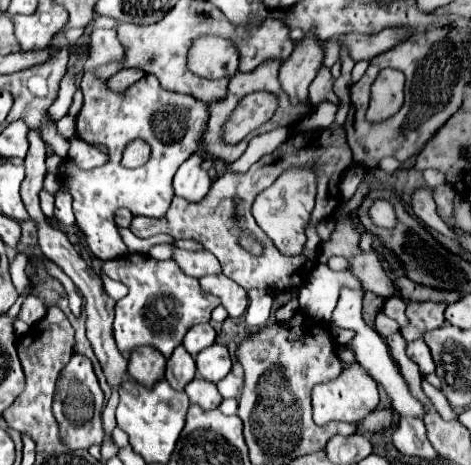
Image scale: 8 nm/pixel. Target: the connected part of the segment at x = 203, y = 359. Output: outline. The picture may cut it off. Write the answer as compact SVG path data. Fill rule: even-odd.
M213 343L211 347L203 349L197 357L195 357L195 363L197 363L197 373L211 381L211 383L217 383L221 381L229 371L231 371L231 357L229 357L229 351L227 347L219 345L219 343Z

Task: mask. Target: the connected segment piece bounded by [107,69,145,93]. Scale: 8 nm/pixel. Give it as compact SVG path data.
M121 69L119 73L115 73L111 79L109 79L109 89L113 89L115 93L121 93L123 89L127 89L129 85L133 85L135 81L139 81L145 73L139 71L139 69Z

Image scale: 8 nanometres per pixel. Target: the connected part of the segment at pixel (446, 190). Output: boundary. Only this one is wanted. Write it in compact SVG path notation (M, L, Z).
M439 185L435 187L435 203L437 203L437 211L443 219L447 219L453 211L453 197L455 197L455 189L449 185Z

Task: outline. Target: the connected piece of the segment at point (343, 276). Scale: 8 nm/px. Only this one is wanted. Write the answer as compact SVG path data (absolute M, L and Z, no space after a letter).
M317 265L307 283L299 291L299 305L301 313L309 313L311 317L317 317L323 323L331 321L331 313L337 305L339 289L351 287L361 289L361 283L351 275L349 269L345 271L331 271L325 265Z

